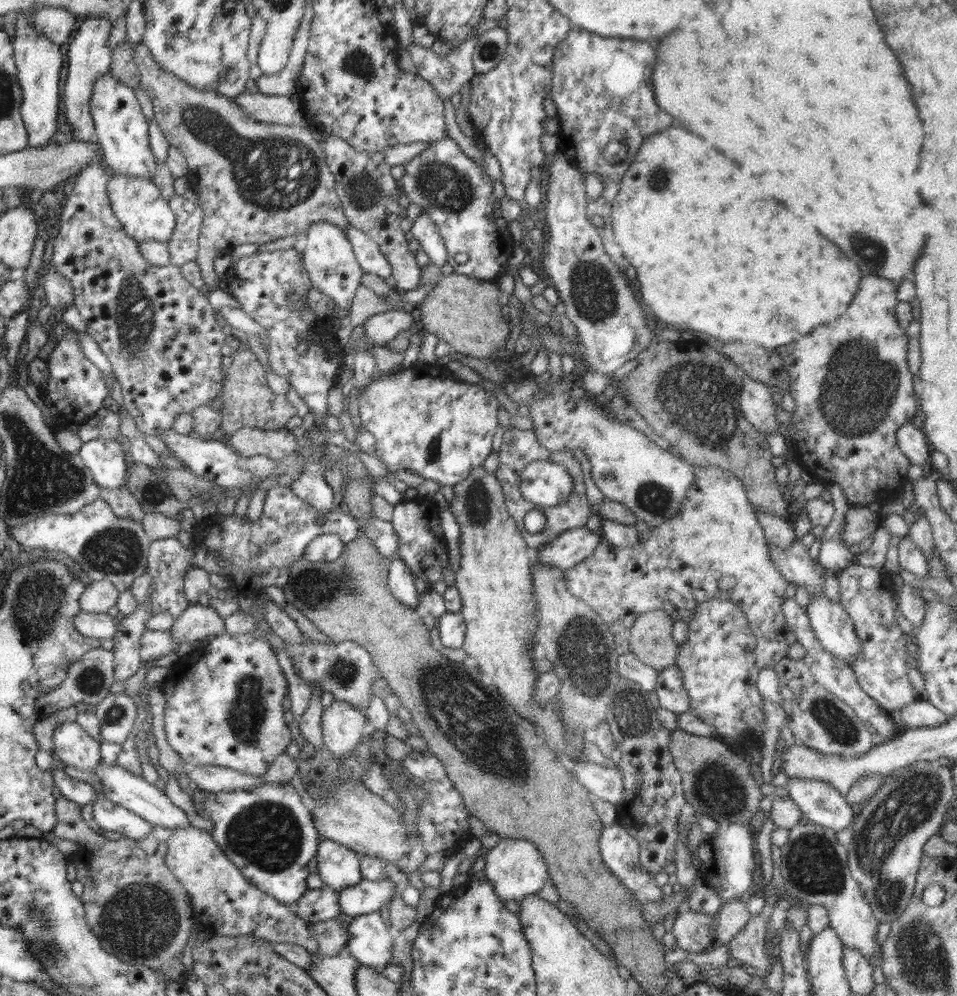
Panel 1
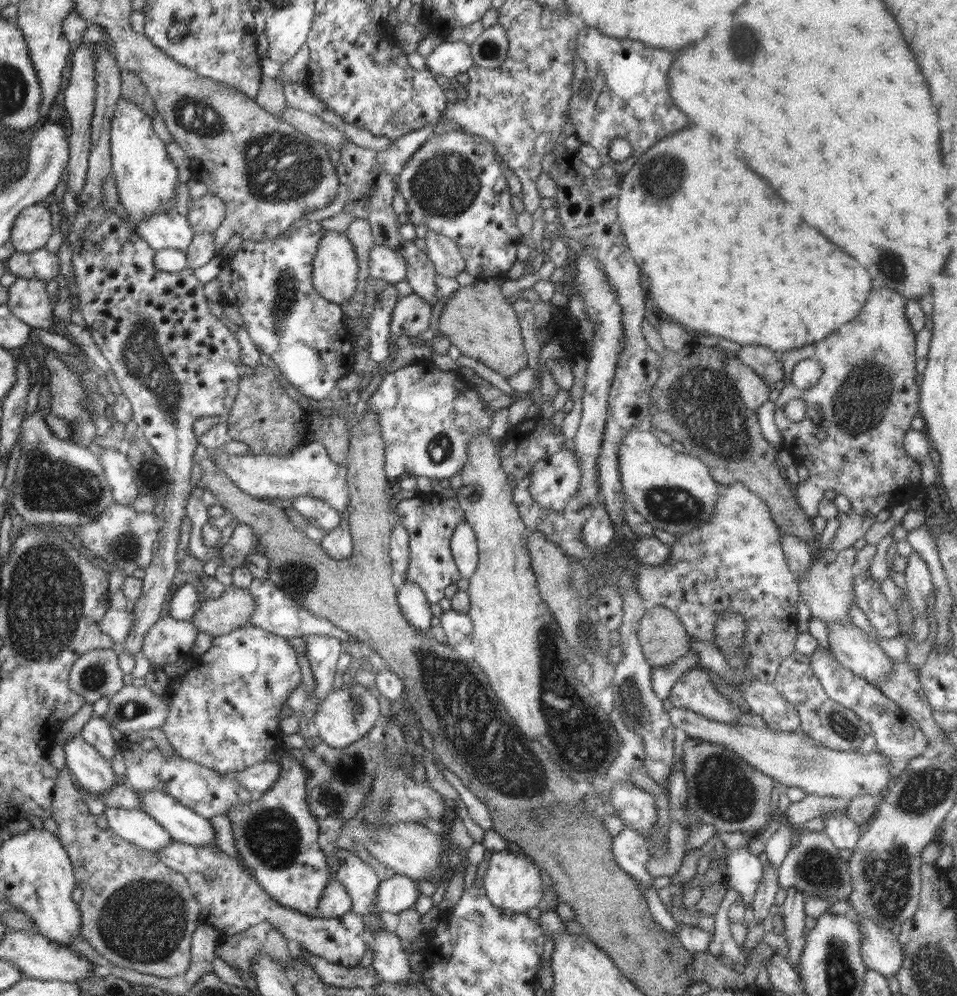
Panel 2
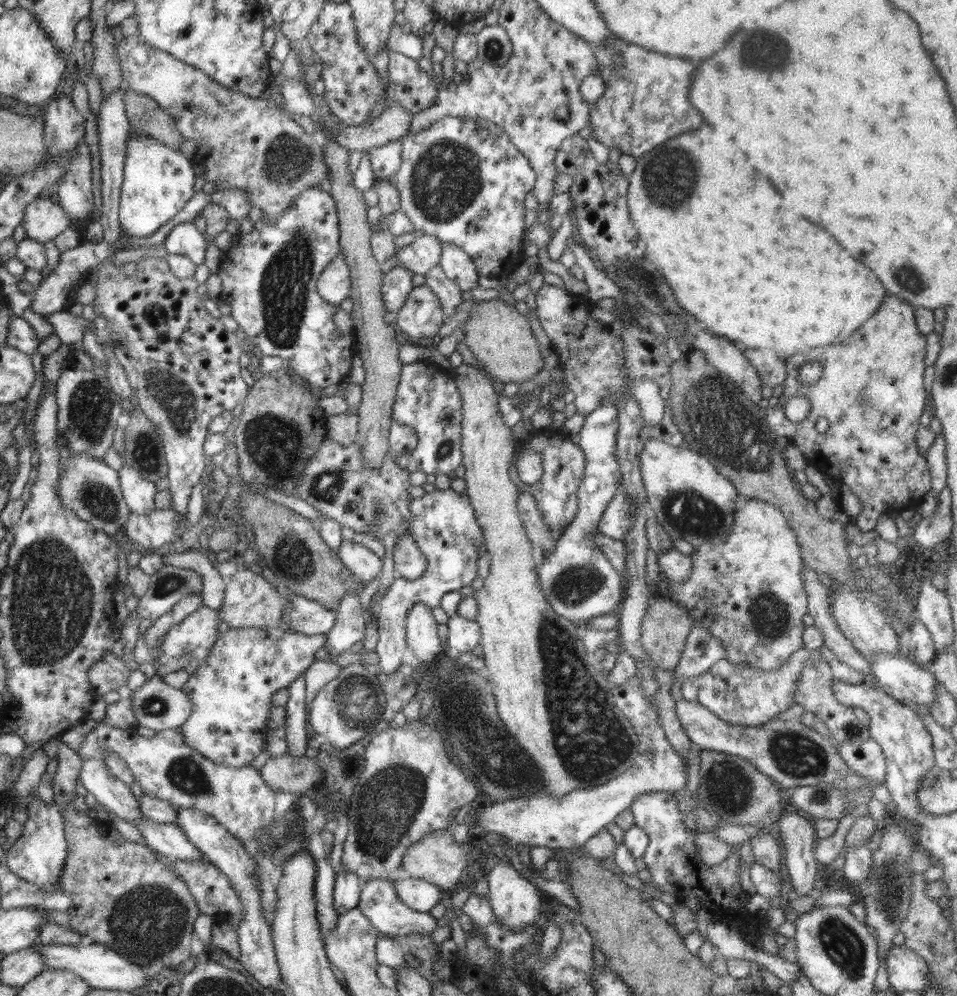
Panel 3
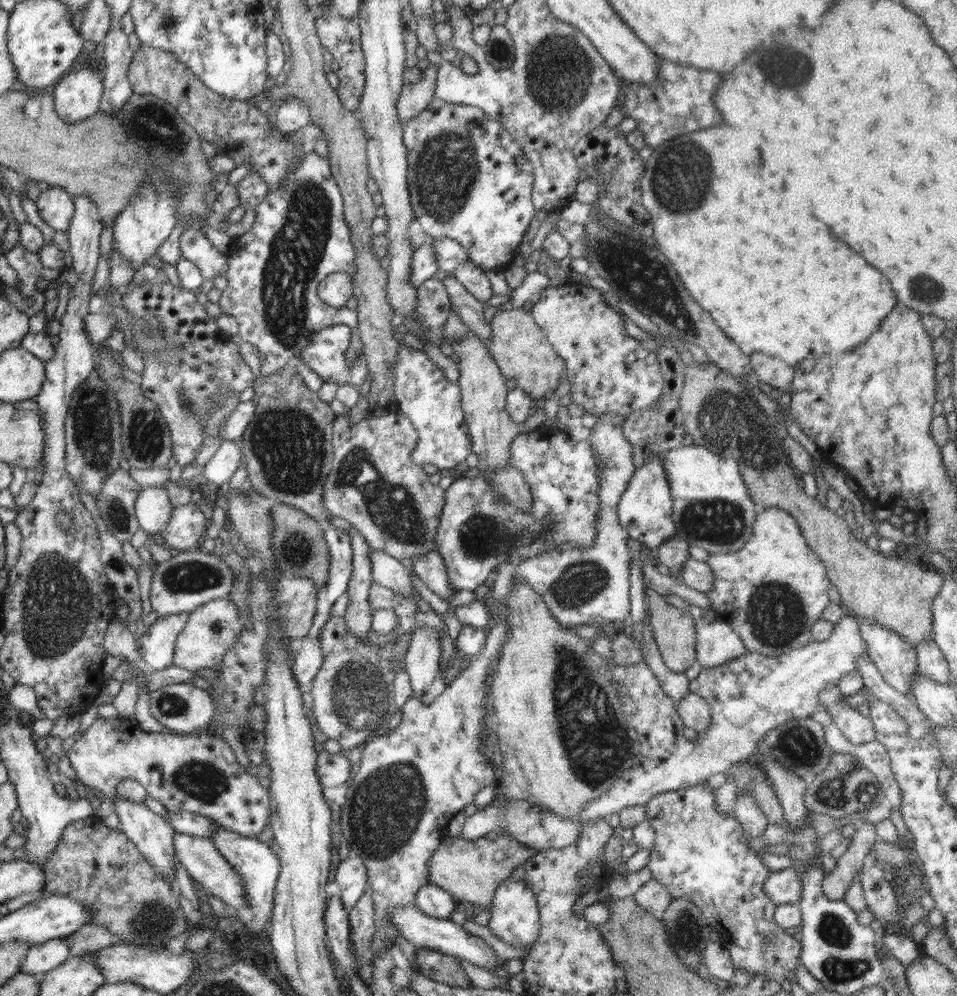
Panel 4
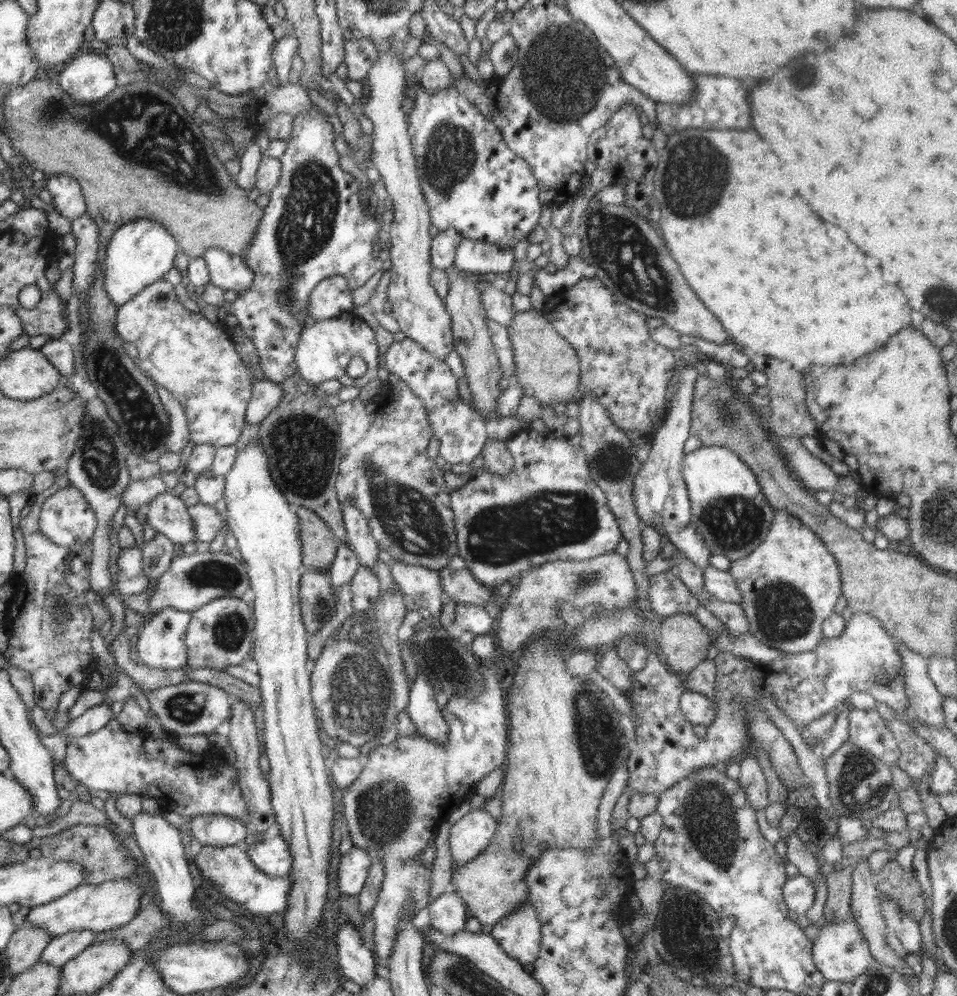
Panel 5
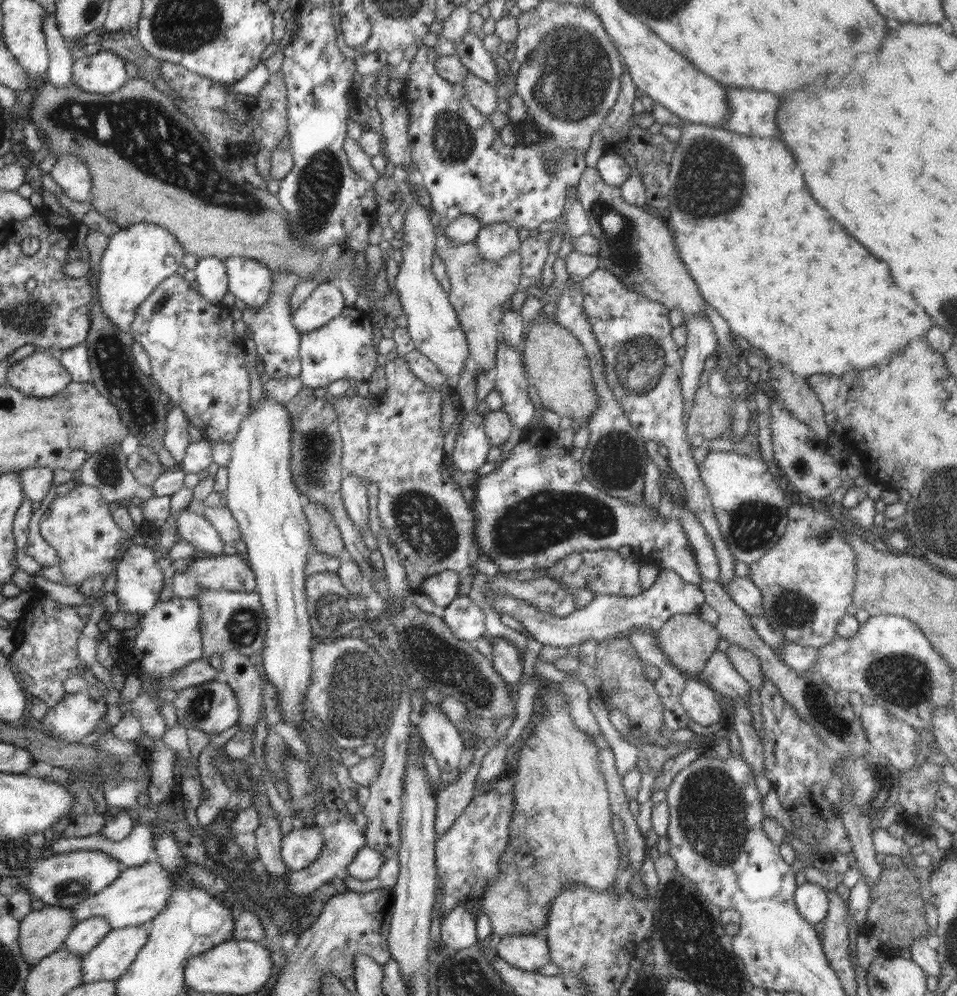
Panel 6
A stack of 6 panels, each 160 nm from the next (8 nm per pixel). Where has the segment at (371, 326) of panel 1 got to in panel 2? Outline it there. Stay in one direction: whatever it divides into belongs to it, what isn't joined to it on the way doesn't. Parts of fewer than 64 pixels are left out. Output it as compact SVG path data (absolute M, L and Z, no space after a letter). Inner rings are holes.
M413 292L400 297L391 311L390 332L394 336L408 336L414 340L429 328L433 304Z

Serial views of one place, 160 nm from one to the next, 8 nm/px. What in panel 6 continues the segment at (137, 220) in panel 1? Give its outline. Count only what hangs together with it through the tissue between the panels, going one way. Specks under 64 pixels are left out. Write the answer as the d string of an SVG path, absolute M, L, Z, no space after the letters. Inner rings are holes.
M244 257L223 259L228 275L228 290L249 307L266 304L273 285L273 271L257 260Z

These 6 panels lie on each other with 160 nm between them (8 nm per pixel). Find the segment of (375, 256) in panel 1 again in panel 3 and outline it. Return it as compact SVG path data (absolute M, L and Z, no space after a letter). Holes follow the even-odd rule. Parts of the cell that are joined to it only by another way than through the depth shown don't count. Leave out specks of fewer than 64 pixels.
M419 233L414 242L396 248L395 253L397 266L403 266L413 274L426 274L433 266L439 265L441 257L441 240L436 236Z

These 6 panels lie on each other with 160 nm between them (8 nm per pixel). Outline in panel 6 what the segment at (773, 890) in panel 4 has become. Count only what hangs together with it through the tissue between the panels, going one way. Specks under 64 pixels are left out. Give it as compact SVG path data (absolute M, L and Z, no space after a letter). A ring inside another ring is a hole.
M806 881L798 886L794 896L796 909L810 924L824 920L829 907L828 891L822 886Z

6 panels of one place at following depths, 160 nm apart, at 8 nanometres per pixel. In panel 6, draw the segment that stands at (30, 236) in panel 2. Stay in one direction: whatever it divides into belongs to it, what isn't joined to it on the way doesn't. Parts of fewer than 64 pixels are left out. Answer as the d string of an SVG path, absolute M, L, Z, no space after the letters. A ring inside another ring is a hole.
M64 155L57 159L50 174L66 196L76 202L89 201L92 198L92 179L87 164L80 155Z

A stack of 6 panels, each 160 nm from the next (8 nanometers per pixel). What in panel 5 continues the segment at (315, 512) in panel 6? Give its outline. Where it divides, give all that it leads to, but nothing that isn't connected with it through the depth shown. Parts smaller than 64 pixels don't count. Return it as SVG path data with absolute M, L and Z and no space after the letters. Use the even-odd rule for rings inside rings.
M292 505L291 509L299 520L303 564L320 572L330 568L339 542L335 534L313 510L297 505Z

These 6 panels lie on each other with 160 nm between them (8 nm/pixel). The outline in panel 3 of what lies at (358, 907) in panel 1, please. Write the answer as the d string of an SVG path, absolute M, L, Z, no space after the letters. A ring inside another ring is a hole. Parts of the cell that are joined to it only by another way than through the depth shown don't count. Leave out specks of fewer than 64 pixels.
M413 877L396 881L393 888L398 899L417 912L430 912L442 900L438 886Z

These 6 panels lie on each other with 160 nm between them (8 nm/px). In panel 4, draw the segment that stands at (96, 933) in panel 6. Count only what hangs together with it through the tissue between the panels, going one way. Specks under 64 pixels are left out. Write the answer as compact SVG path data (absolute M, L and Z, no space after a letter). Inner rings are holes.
M65 937L36 943L28 949L20 972L42 979L46 972L58 968L69 956L69 942Z

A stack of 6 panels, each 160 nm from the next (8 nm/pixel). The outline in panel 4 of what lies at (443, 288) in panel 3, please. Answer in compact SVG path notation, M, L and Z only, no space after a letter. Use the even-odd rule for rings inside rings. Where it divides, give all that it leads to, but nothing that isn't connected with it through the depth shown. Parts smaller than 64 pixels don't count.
M455 277L443 280L446 292L450 297L451 308L463 320L467 327L476 333L483 341L490 344L492 327L489 318L484 313L486 306L471 292L468 292Z

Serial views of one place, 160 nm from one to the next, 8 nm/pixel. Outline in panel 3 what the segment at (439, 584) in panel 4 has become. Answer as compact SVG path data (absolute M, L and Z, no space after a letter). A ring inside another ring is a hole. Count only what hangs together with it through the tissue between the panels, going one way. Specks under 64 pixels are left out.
M402 535L393 548L394 568L397 576L414 580L424 574L428 561L422 551L417 547L415 540Z

